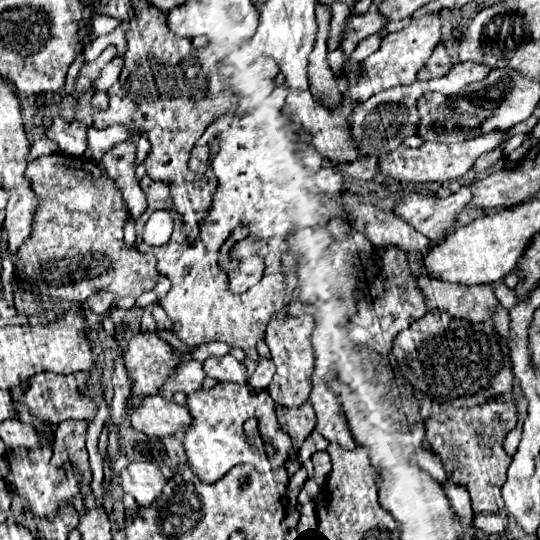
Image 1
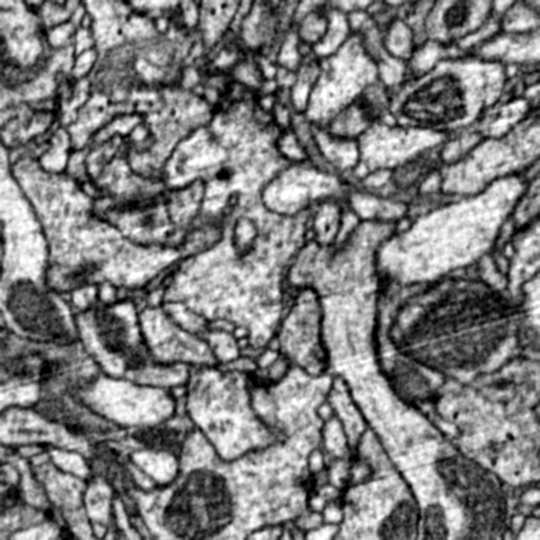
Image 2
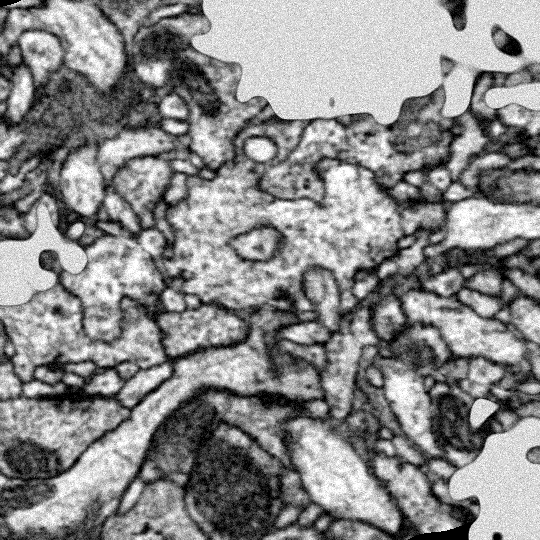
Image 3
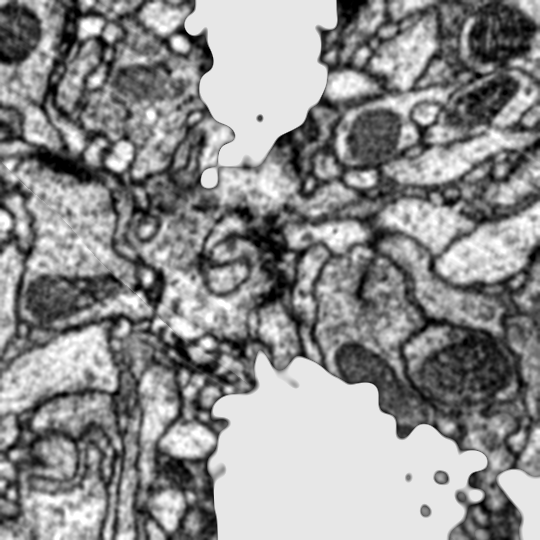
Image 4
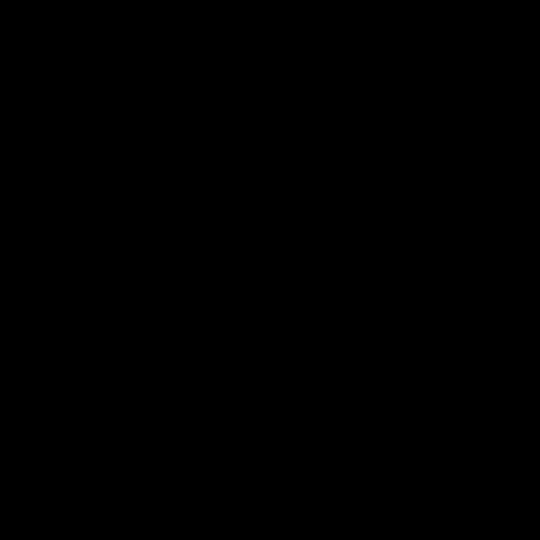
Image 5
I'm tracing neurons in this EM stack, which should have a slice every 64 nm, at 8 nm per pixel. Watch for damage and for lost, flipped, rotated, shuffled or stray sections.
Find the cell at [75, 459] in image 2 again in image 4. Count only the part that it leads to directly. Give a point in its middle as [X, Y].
[18, 454]

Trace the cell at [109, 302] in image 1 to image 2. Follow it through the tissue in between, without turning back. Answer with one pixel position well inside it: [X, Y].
[86, 298]

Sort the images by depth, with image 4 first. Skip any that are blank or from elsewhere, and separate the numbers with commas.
4, 1, 3, 2

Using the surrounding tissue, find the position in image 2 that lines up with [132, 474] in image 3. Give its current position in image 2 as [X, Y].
[431, 429]

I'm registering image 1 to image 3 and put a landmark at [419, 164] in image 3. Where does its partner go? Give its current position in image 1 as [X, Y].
[223, 80]

